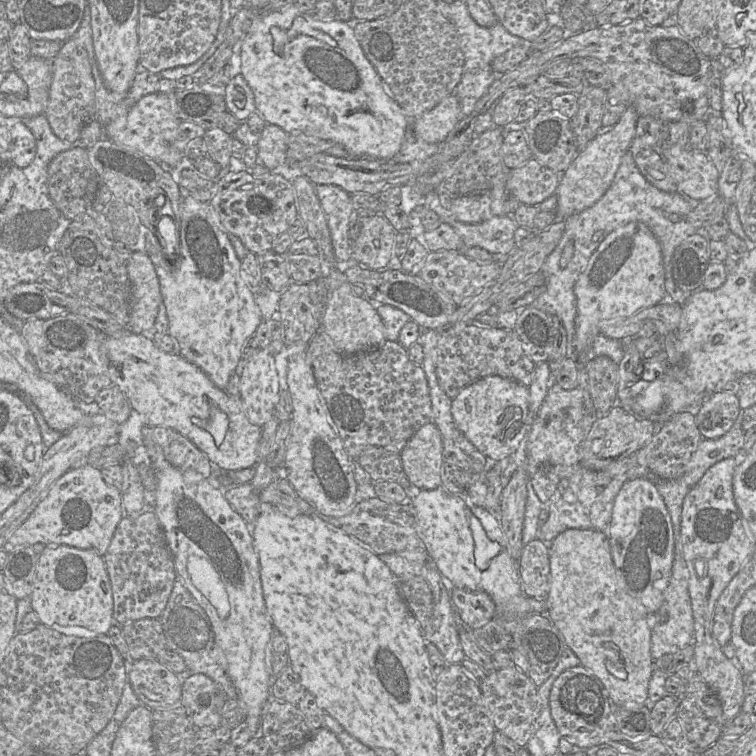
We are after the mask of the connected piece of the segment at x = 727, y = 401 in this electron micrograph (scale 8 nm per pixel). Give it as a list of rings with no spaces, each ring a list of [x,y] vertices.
[[[710,393],[695,415],[696,425],[705,439],[716,439],[726,434],[737,420],[741,408],[735,394]]]

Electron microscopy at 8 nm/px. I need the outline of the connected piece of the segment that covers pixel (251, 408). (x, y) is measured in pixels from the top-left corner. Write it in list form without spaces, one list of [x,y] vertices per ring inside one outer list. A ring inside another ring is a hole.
[[[260,351],[244,365],[240,379],[240,399],[248,420],[259,427],[275,413],[280,385],[274,356]]]

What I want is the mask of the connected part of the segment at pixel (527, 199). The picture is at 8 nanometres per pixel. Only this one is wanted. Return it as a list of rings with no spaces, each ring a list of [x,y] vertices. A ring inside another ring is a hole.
[[[531,158],[509,171],[506,188],[522,204],[537,206],[557,192],[560,175]]]

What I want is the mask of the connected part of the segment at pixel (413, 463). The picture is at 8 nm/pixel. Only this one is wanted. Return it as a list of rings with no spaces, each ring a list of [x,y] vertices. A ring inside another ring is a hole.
[[[432,422],[423,425],[400,452],[403,473],[421,490],[442,485],[443,437]]]

